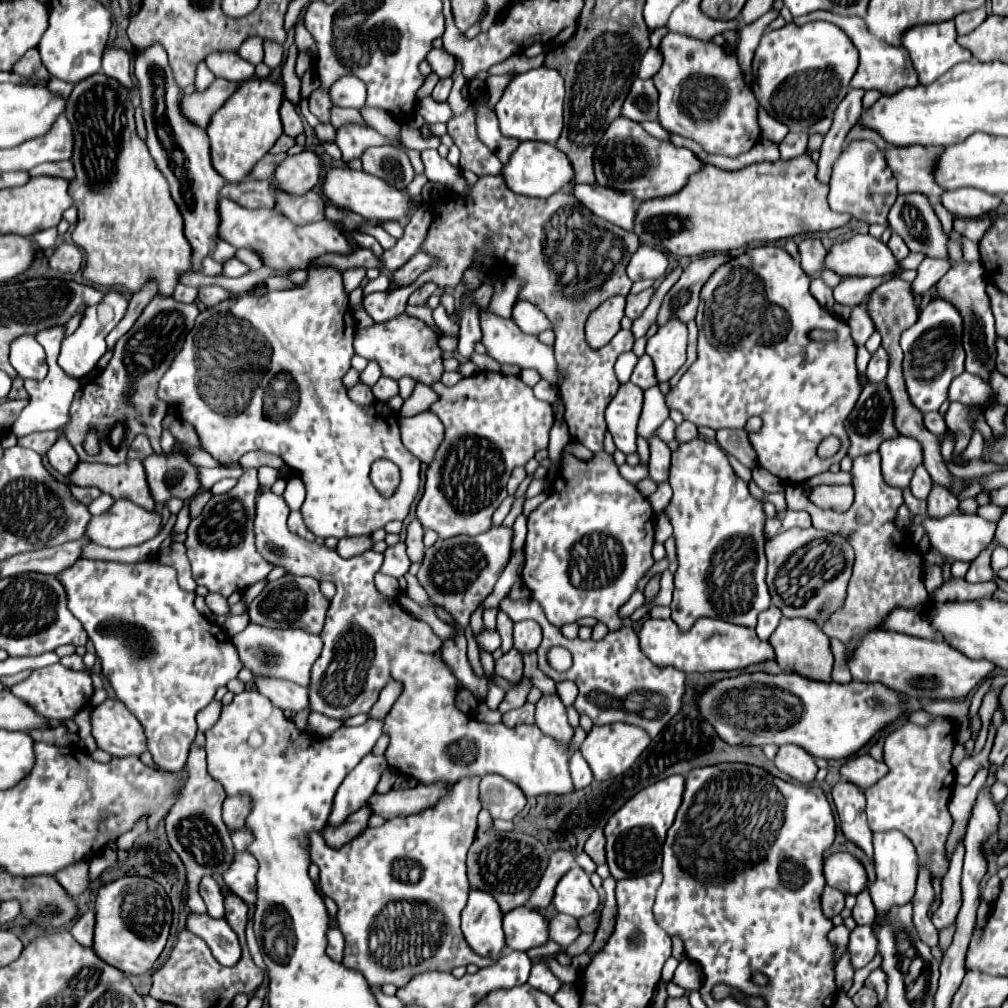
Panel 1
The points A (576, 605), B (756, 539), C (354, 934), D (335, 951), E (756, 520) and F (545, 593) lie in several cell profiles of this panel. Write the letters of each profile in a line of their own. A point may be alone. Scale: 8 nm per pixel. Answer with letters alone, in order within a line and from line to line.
A F
B E
C
D

